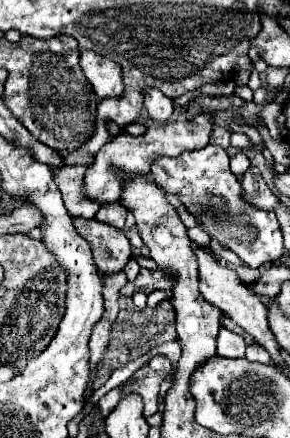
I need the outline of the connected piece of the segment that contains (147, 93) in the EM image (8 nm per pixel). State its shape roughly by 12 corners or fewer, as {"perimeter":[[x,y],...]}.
{"perimeter":[[158,88],[144,90],[152,120],[170,120],[174,104]]}

